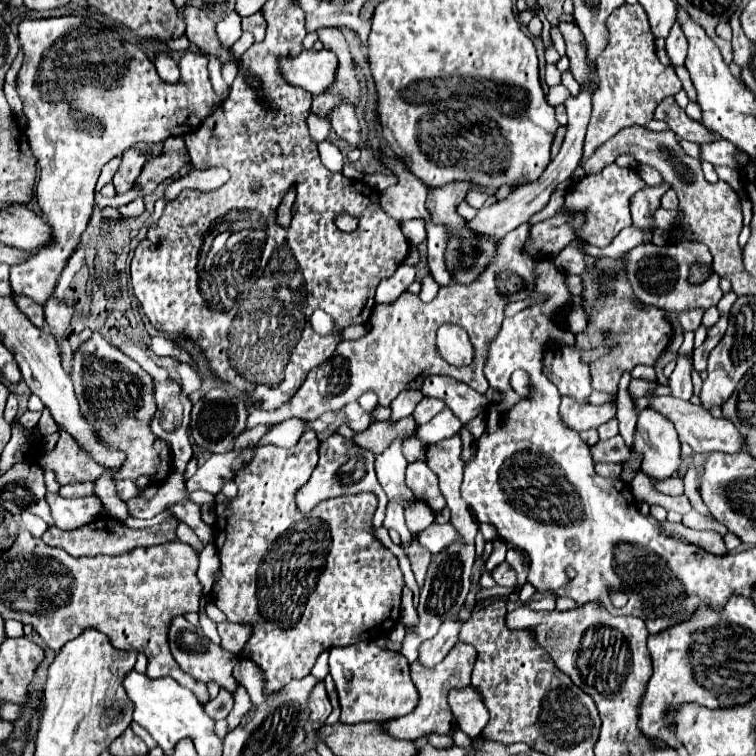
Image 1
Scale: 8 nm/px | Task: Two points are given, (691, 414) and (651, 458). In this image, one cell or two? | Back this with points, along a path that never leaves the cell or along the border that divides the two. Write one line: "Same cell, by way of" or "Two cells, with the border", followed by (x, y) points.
Two cells, with the border (649, 407), (655, 409), (657, 412), (663, 413), (668, 419), (670, 419), (670, 421), (672, 421), (674, 427), (676, 428), (681, 444)

